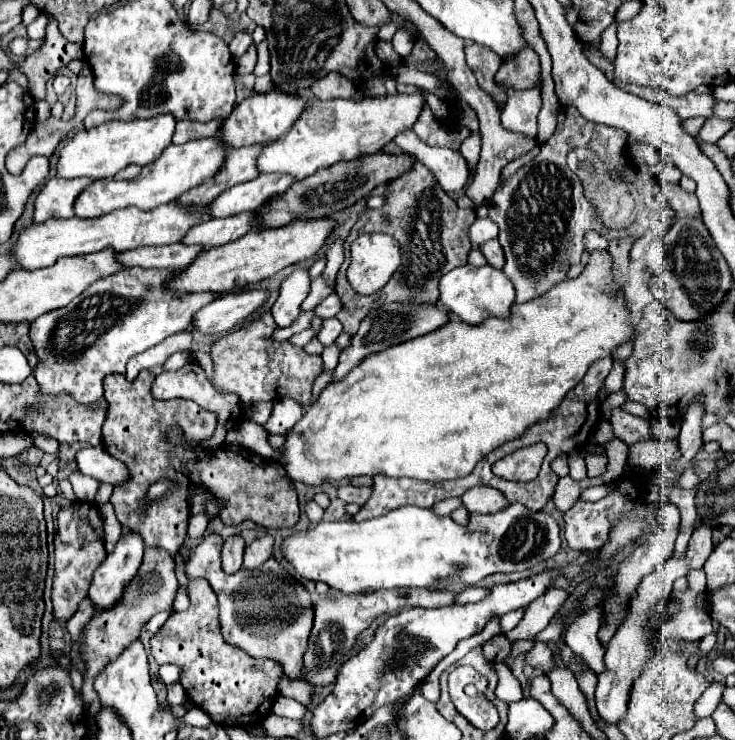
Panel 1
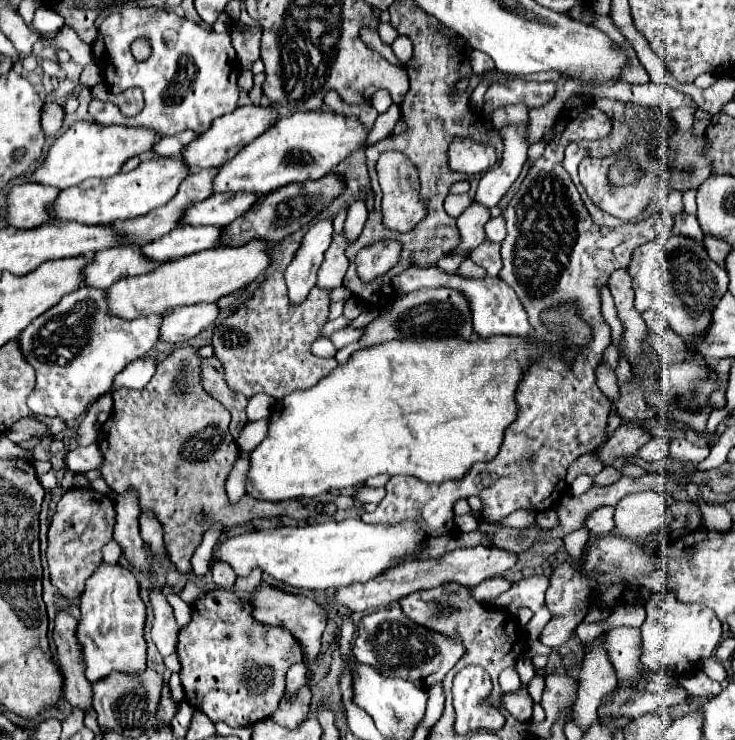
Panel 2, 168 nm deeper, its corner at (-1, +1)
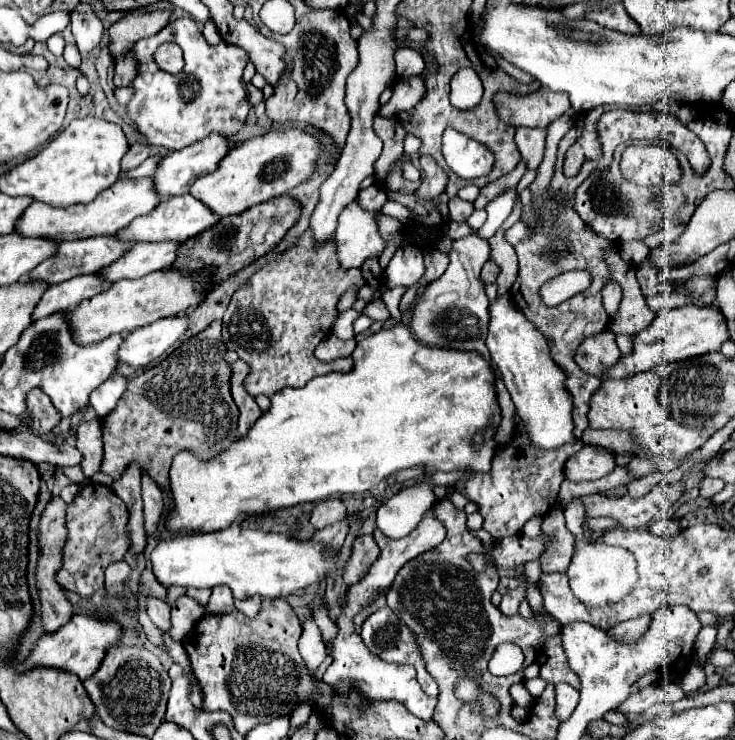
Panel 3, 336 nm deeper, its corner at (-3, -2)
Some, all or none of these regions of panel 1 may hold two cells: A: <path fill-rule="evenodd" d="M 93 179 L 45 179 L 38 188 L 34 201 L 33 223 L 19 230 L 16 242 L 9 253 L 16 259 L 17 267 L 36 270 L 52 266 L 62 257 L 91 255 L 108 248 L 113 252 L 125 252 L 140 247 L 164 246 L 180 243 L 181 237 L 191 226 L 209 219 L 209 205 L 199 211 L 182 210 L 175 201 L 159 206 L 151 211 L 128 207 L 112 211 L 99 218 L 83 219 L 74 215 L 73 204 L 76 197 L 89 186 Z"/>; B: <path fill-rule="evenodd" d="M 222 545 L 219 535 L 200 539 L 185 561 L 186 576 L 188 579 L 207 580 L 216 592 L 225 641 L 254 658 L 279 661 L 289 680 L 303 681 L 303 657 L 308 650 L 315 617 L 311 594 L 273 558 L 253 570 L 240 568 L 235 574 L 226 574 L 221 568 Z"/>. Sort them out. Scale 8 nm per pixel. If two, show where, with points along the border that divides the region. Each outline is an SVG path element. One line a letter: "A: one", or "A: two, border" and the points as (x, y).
A: two, border (74, 216), (50, 218), (43, 222), (33, 223)
B: one

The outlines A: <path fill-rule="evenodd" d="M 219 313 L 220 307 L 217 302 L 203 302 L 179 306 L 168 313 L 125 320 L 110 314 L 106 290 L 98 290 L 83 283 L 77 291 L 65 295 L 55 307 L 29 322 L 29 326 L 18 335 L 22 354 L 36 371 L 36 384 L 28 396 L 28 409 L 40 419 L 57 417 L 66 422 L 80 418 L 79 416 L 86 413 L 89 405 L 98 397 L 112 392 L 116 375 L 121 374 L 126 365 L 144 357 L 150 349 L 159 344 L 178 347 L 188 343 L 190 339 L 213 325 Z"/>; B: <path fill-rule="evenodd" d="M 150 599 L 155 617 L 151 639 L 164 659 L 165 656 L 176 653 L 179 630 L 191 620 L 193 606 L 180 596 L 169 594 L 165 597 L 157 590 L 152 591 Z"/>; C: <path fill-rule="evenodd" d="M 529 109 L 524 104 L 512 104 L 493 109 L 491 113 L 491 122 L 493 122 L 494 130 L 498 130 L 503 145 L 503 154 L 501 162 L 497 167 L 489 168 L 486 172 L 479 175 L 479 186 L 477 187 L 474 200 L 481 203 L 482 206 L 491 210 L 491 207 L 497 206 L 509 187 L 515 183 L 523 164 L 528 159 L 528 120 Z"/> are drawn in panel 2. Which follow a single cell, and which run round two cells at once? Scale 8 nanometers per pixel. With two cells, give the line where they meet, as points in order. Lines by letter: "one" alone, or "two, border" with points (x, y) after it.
A: two, border (167, 313), (161, 320), (157, 336), (159, 343)
B: two, border (166, 597), (167, 602), (172, 607), (174, 619), (180, 627)
C: two, border (526, 121), (509, 122), (497, 129)

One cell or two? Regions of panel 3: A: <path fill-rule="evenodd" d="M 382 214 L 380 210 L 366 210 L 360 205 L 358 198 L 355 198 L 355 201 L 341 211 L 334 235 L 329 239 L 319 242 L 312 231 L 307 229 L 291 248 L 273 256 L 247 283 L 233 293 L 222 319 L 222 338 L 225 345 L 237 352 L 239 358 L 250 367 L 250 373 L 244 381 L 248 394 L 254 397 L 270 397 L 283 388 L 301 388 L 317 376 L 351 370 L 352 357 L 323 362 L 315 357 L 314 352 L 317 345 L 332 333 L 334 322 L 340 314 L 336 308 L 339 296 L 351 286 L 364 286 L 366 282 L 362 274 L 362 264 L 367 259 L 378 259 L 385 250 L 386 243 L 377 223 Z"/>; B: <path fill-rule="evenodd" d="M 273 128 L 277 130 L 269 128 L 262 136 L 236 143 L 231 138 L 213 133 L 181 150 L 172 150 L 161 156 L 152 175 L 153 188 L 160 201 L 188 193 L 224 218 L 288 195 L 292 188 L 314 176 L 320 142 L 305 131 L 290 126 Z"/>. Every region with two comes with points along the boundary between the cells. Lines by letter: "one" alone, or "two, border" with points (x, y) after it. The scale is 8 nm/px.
A: two, border (334, 235), (336, 256), (339, 263), (344, 268), (361, 267)
B: two, border (233, 143), (211, 171), (201, 174), (189, 186), (188, 192)

